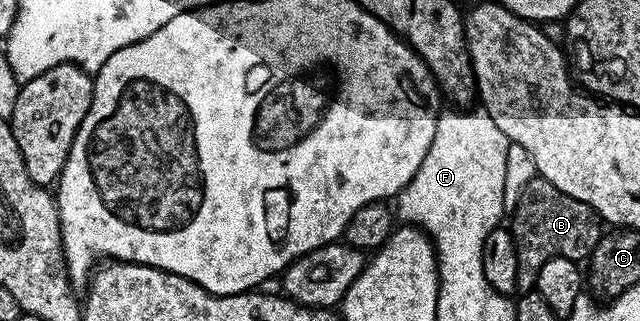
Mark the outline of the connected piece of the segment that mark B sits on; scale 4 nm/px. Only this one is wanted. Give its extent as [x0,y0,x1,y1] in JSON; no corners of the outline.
[509,178,603,294]

